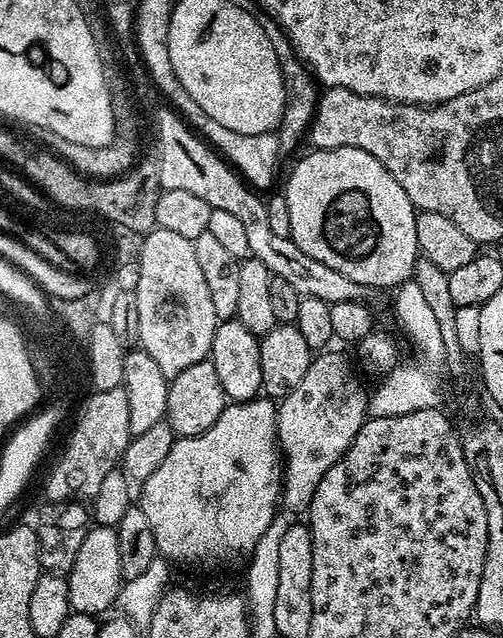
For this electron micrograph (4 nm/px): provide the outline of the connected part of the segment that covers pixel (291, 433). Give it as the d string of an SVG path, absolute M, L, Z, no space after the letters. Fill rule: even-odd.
M322 352L311 357L308 372L304 372L304 380L300 380L300 384L296 384L296 388L292 388L292 392L288 392L288 396L276 406L276 437L280 458L284 463L280 470L280 478L284 483L280 498L290 510L305 511L309 507L316 492L316 484L324 480L324 472L328 472L336 460L345 456L352 440L356 440L356 432L360 432L368 417L368 390L362 387L358 379L359 371L356 366L354 371L353 364L344 355L330 353Z

